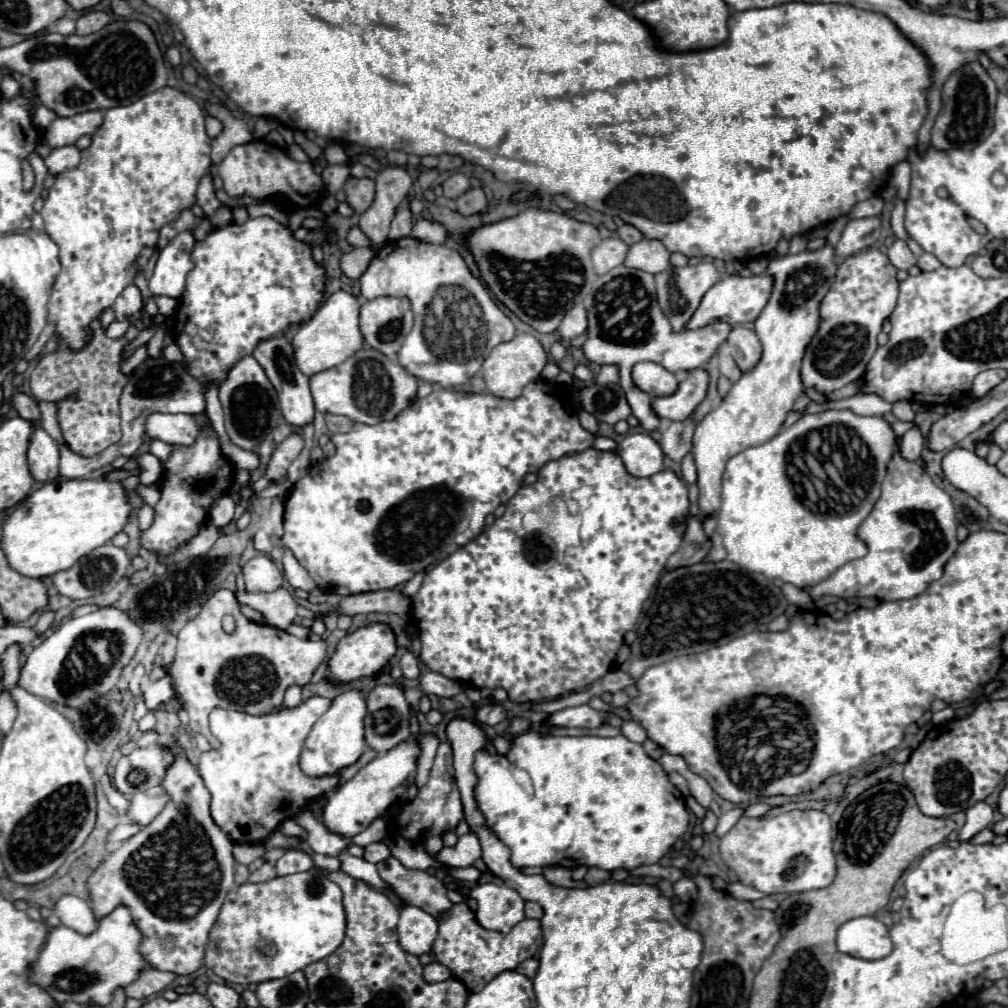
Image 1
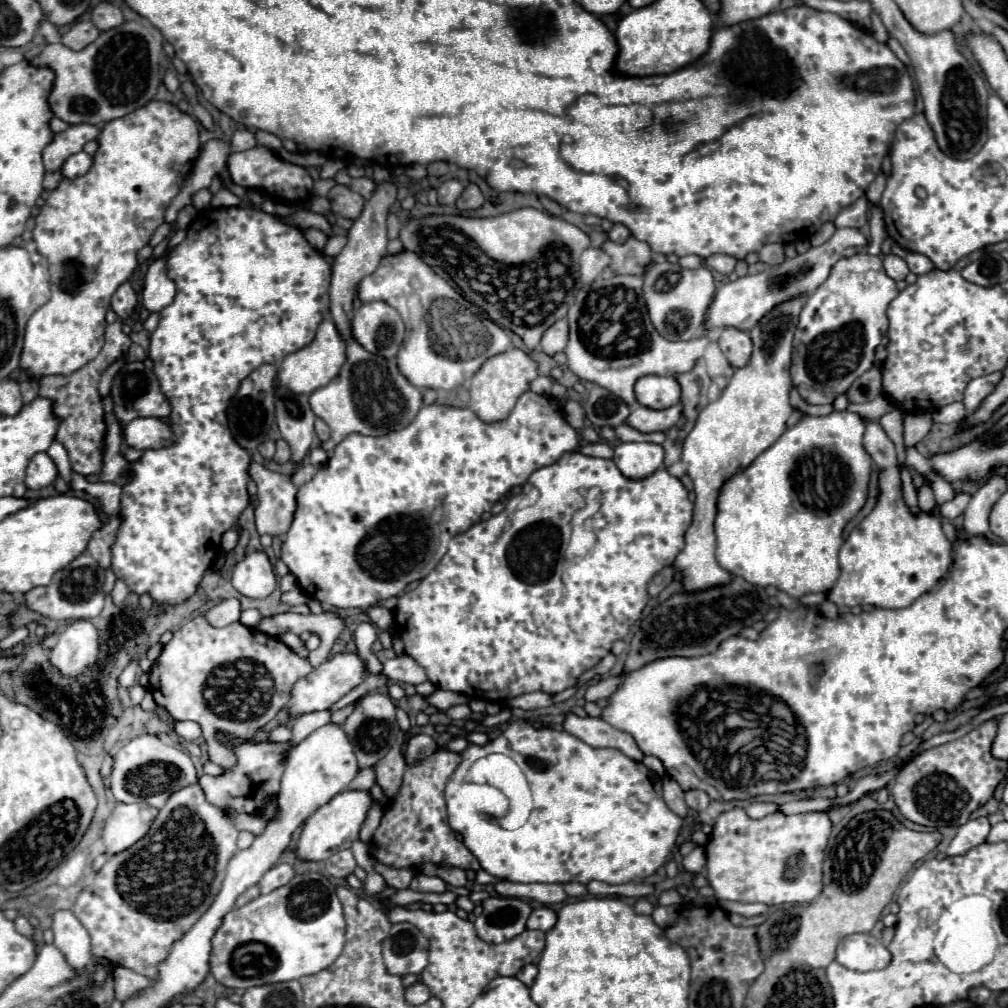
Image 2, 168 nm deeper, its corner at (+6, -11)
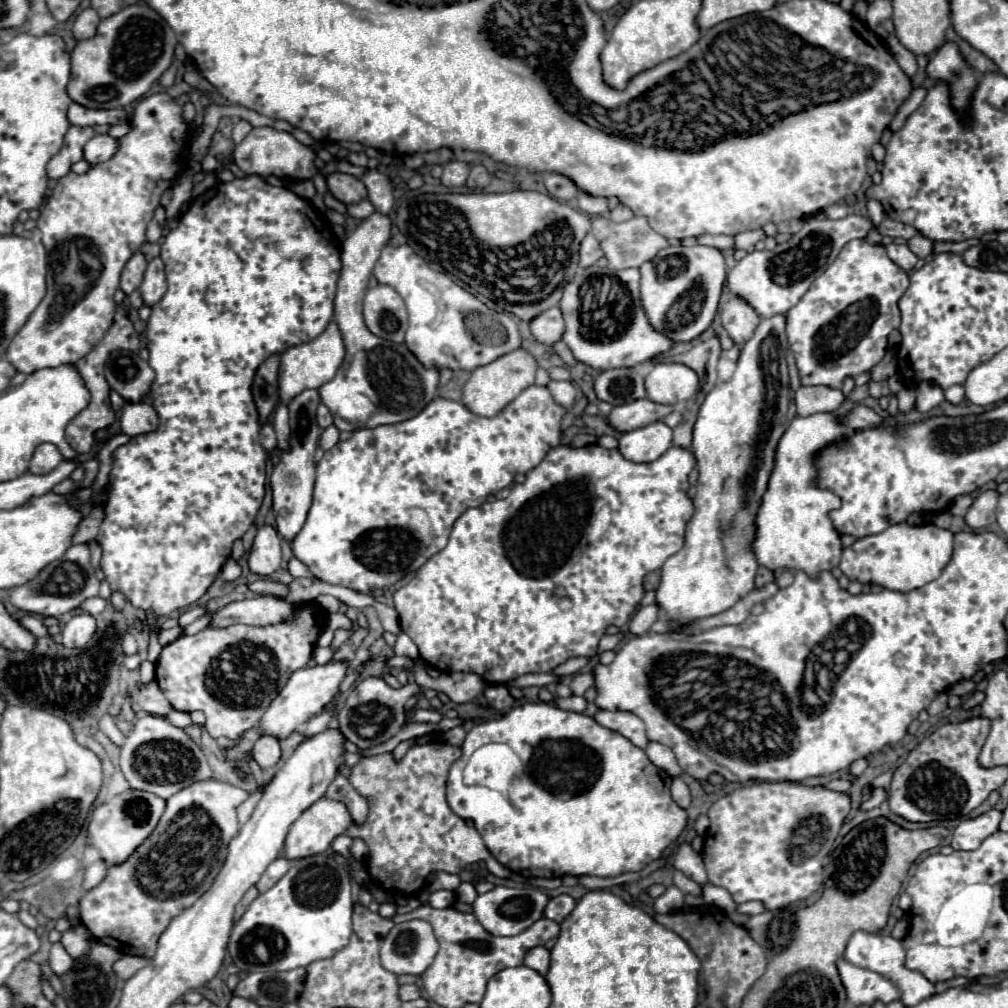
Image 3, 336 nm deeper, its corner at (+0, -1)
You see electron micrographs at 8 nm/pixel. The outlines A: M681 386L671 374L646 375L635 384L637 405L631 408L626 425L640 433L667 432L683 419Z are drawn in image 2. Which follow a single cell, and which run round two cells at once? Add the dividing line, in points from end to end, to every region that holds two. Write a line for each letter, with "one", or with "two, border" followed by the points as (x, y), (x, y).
A: two, border (680, 404), (676, 403), (659, 409), (643, 406), (640, 403), (637, 405)

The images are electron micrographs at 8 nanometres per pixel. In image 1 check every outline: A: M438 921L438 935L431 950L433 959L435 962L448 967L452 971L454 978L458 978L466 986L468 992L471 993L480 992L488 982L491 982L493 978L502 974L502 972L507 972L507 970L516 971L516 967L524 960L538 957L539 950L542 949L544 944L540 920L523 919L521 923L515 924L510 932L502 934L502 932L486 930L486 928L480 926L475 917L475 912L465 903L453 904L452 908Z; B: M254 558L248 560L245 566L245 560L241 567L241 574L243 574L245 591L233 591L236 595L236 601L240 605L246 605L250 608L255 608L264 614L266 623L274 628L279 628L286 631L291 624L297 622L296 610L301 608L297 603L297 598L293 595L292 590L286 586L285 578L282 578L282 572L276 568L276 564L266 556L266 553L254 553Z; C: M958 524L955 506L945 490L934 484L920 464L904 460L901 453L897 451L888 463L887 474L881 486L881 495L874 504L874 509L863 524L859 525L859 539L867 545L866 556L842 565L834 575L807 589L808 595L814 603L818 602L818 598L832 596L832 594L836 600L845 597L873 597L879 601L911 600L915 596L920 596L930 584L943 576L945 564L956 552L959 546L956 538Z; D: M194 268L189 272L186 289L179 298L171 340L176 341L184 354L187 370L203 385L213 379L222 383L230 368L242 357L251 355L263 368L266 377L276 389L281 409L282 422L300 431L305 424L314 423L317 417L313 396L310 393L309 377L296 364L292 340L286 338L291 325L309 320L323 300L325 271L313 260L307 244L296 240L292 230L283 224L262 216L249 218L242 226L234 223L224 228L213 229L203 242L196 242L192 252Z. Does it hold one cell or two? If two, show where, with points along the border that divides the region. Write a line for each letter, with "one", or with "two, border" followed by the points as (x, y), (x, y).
A: one
B: two, border (284, 580), (281, 582), (283, 585), (274, 591), (245, 591)
C: one
D: two, border (284, 335), (261, 339), (255, 345), (251, 354)

